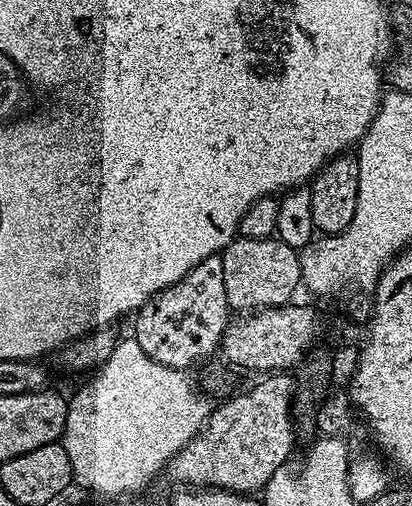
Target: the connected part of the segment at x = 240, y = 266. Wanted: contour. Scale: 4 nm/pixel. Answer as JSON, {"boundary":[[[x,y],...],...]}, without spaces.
{"boundary":[[[237,236],[224,249],[222,272],[226,282],[226,299],[236,311],[275,309],[293,300],[296,288],[301,288],[300,254],[286,247],[279,239]]]}

